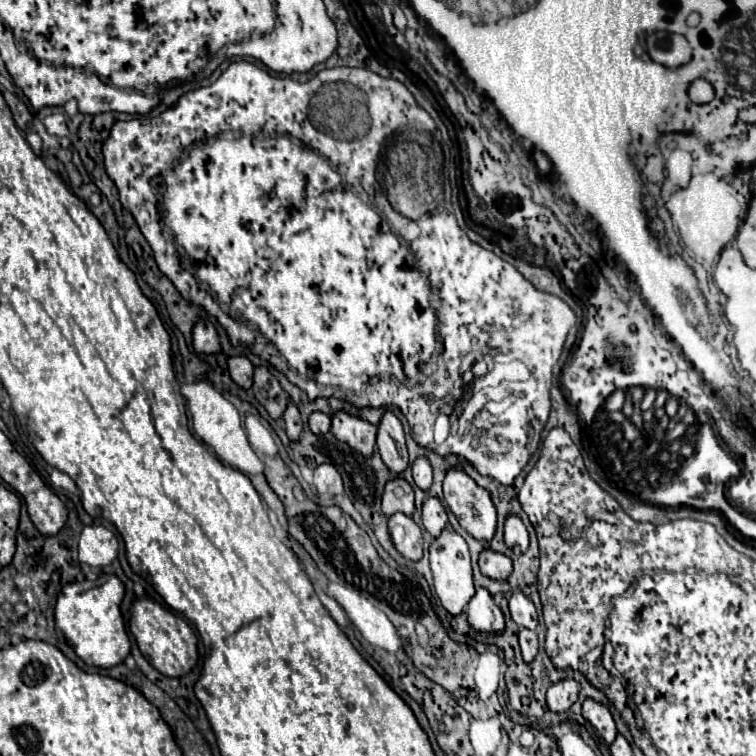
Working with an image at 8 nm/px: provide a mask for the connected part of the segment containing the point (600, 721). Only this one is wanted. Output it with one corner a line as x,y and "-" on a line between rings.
587,698
583,702
583,716
593,724
593,728
599,732
599,736
611,744
617,736
617,728
615,728
615,722
613,722
613,716
609,712
607,706
603,706
601,702
593,700
593,698

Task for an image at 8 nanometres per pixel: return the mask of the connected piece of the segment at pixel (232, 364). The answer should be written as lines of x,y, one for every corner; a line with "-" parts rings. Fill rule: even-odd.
229,356
227,358
227,364
229,364
229,372
231,372
231,378
243,386
243,388
249,388
251,386
251,380
253,380
253,364
247,356

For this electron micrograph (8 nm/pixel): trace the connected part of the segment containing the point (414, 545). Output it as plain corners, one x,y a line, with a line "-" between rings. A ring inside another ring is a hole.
401,512
389,516
389,534
405,558
419,560
423,556
423,534
411,516

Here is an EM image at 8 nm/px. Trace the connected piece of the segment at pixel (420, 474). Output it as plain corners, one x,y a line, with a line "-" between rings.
417,456
415,462
411,464
413,468
413,480
415,484
421,488
421,490
429,490
431,482
433,482
433,476
431,476
431,464
425,456

